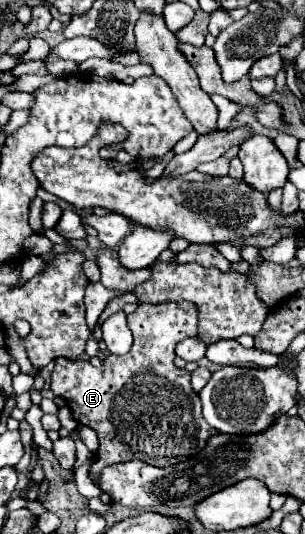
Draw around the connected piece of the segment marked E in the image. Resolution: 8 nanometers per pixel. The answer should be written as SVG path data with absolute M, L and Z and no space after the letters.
M184 300L184 302L166 302L166 304L138 304L136 312L128 314L128 328L130 328L132 334L134 334L134 344L132 344L132 348L130 348L128 354L124 354L124 356L108 356L108 358L102 362L102 366L92 366L90 360L66 360L66 358L58 358L58 360L56 360L56 368L54 368L54 372L52 372L52 392L54 392L54 396L60 396L60 398L66 400L66 404L68 404L68 408L72 410L72 416L74 416L74 420L76 420L78 424L88 426L88 428L92 428L92 430L98 434L100 448L98 448L98 458L96 458L96 462L94 462L94 466L92 466L92 470L90 470L92 478L96 478L102 468L106 468L106 466L110 466L110 464L116 464L116 462L144 460L144 462L148 462L148 464L152 464L152 466L164 466L164 464L184 462L184 460L188 460L188 458L194 458L194 456L206 446L208 438L216 434L216 430L212 430L212 426L208 426L208 422L206 422L204 416L202 416L202 402L200 402L198 394L192 390L192 386L190 386L190 372L180 370L180 368L174 366L174 358L176 358L174 346L176 346L178 342L182 342L184 338L196 336L196 322L198 322L198 320L196 320L196 306L194 306L192 302L186 302L186 300Z

